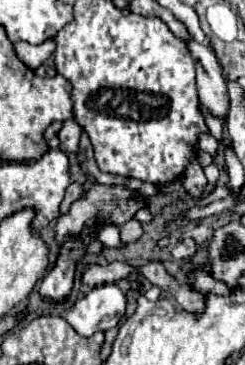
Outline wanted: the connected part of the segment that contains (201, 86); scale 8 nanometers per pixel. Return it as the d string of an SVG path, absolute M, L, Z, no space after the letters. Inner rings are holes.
M195 39L187 41L187 49L191 51L191 57L195 61L197 93L201 103L207 105L215 117L225 117L229 109L229 95L215 53L207 45L197 43Z

